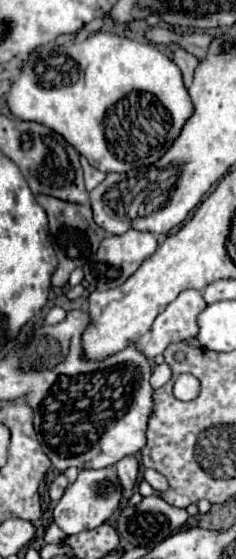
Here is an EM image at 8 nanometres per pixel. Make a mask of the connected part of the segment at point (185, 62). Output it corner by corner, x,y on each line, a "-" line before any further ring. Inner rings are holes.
175,48
175,52
173,52
173,62
179,66
179,70
181,70
181,74
183,74
185,86
189,86
189,84
191,84
191,78
193,78
193,70
195,70
195,66
197,66
199,60
197,60
193,54
189,54
187,50

